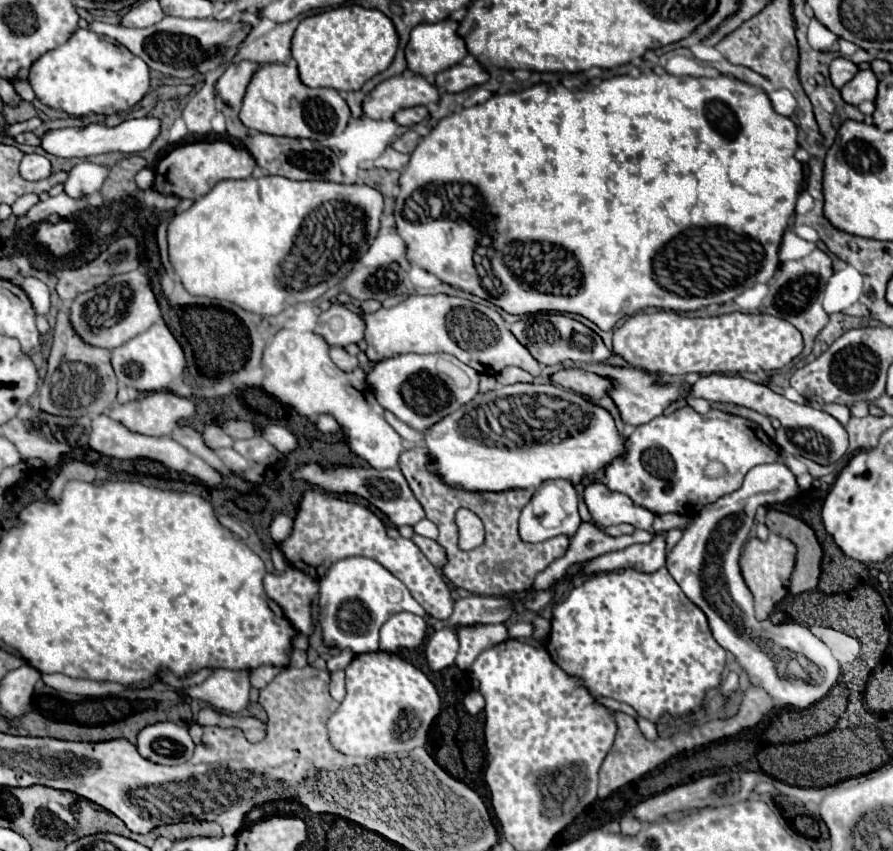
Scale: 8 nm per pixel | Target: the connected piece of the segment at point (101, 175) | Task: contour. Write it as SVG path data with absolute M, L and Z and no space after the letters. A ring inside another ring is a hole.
M79 162L69 170L69 178L65 182L65 192L73 194L73 198L81 198L81 194L95 194L101 190L109 170L101 164Z

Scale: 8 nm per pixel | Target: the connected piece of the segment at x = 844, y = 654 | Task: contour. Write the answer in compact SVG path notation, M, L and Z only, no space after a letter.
M811 626L809 628L813 632L813 636L817 636L821 642L825 642L829 646L829 650L833 652L833 656L841 662L841 664L849 664L859 656L859 642L843 632L837 632L833 628L821 628L821 626Z

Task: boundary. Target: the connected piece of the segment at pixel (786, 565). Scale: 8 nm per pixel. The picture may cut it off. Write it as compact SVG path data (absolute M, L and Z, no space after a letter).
M769 534L765 542L761 542L759 538L751 538L741 554L741 572L743 572L747 588L751 590L755 598L755 616L759 620L765 620L769 612L773 610L773 606L781 602L787 594L789 576L793 572L793 562L787 560L787 542L791 540L781 538L777 534Z

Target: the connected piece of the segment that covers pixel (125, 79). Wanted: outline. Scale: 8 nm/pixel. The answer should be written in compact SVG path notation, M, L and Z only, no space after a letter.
M77 30L63 46L45 52L29 68L29 84L35 96L49 108L63 110L69 116L109 116L129 110L149 92L149 68L113 38Z

